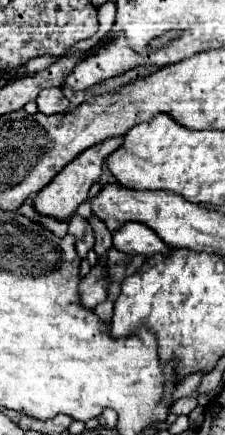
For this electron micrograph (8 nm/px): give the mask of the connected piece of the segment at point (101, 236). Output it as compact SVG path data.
M92 218L90 224L92 224L94 232L96 232L94 252L96 252L98 256L106 256L106 252L112 248L112 234L110 234L110 230L102 224L102 220L98 220L98 218Z

